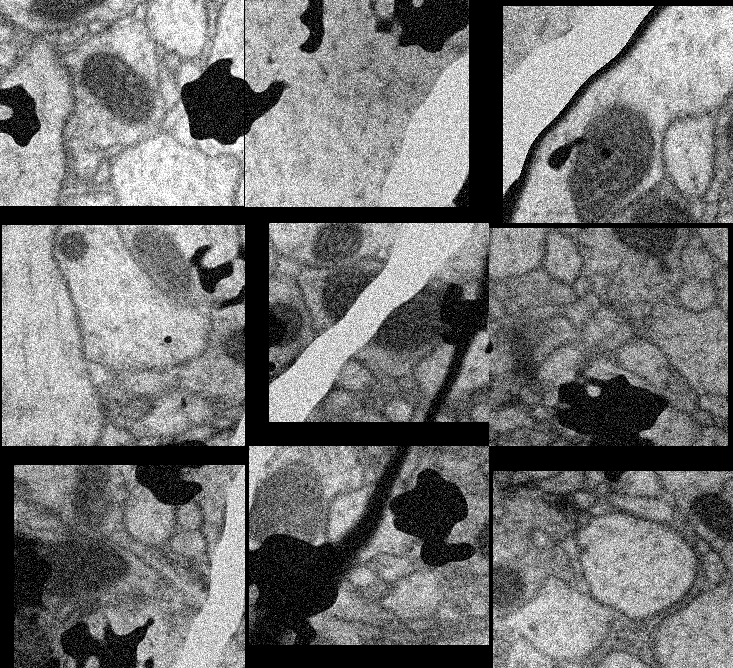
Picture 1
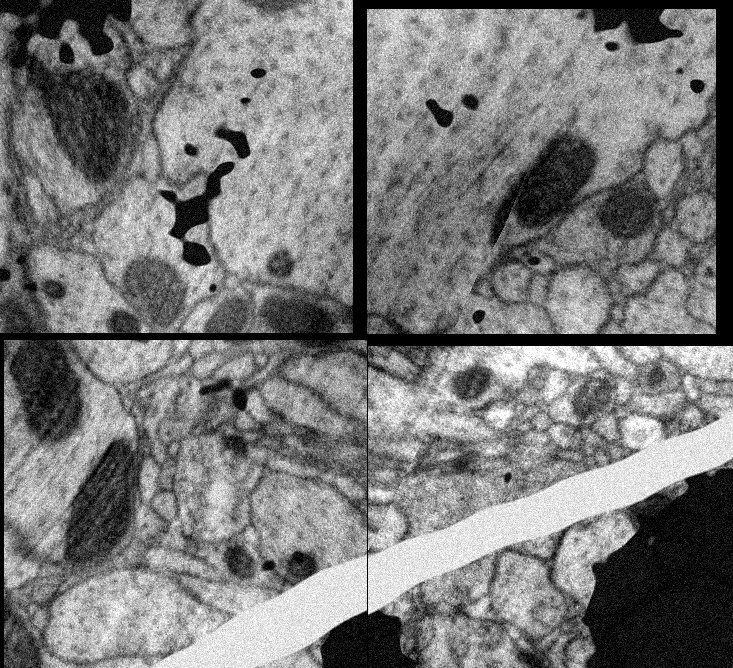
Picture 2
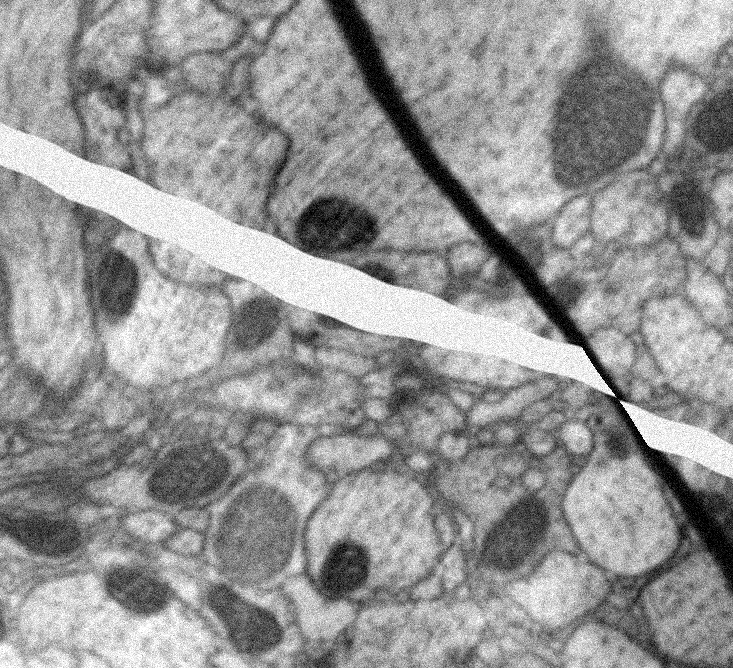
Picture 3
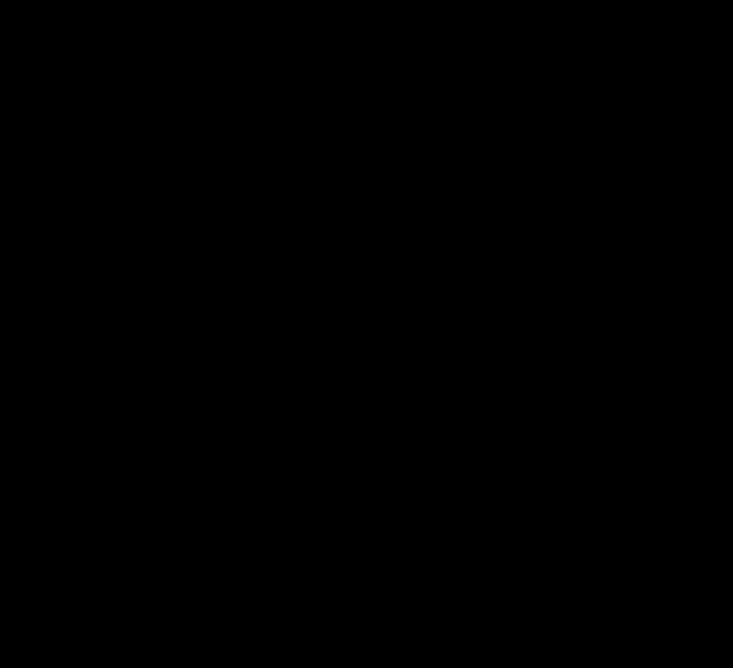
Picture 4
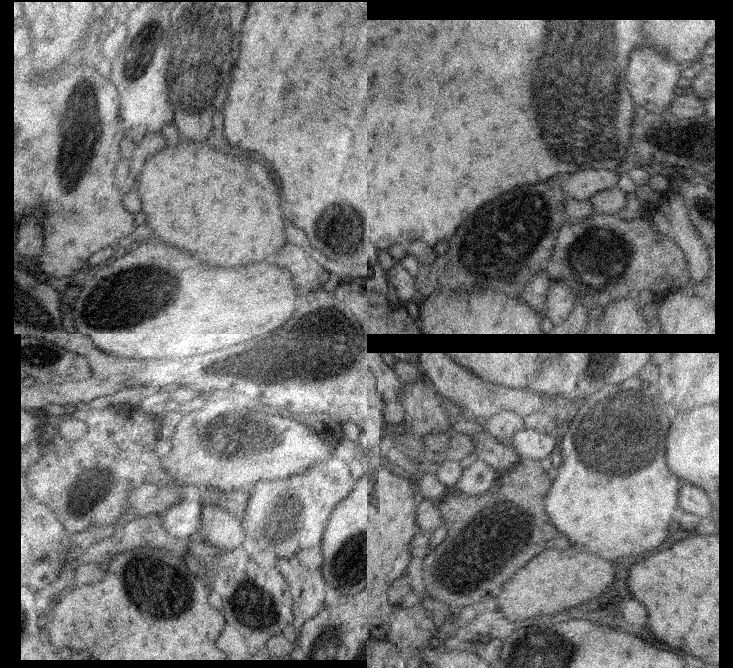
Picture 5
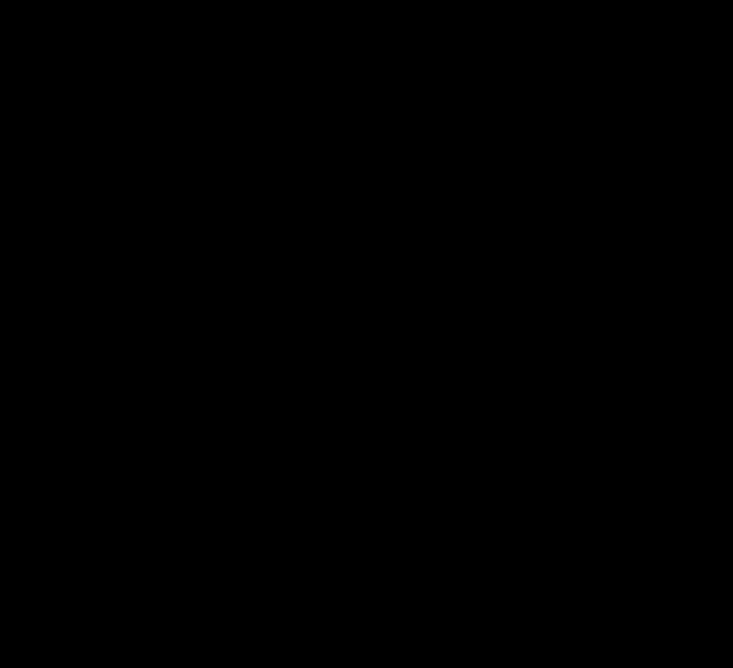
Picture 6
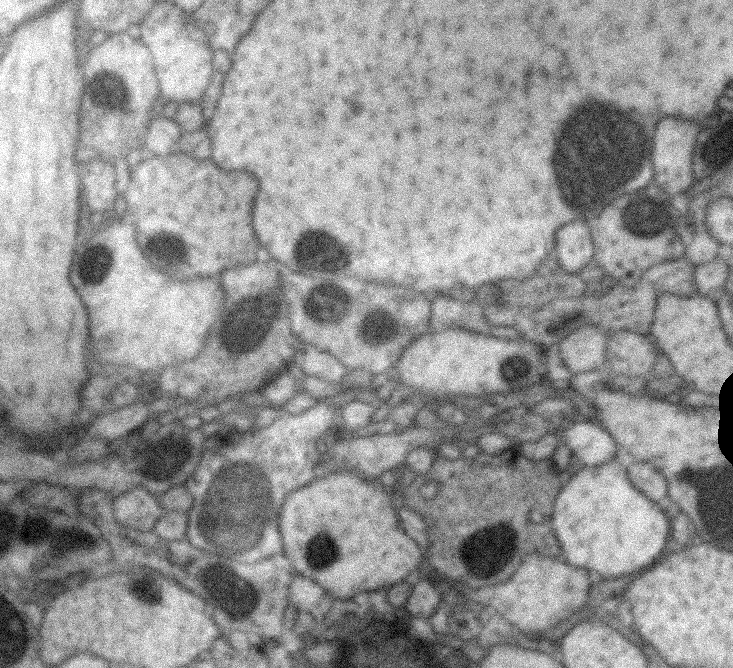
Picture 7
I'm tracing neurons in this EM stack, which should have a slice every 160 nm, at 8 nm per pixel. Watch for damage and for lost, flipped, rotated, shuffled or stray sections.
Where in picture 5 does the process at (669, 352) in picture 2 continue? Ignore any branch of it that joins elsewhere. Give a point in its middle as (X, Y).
(706, 362)

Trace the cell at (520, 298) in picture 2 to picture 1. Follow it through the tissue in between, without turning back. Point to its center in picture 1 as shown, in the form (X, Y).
(562, 262)

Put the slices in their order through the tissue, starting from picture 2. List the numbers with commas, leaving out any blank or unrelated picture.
2, 1, 7, 3, 5

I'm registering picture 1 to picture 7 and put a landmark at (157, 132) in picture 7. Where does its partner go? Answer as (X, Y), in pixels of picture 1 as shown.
(151, 105)

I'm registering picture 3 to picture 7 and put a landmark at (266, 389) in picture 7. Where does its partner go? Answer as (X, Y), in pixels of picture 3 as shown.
(272, 393)

